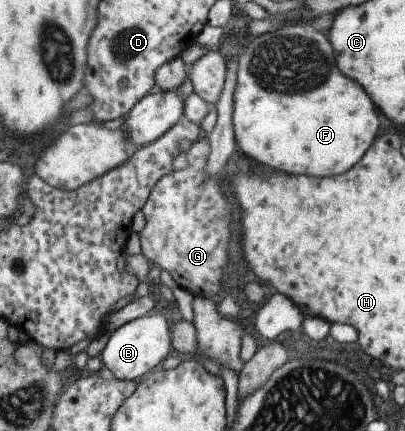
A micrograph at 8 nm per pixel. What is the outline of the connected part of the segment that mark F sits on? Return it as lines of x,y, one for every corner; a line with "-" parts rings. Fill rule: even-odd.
310,23
286,25
251,40
240,56
233,97
233,132
246,158
286,174
336,176
357,164
372,147
381,125
381,112
356,80
338,70
336,59
330,60
332,50
329,38

